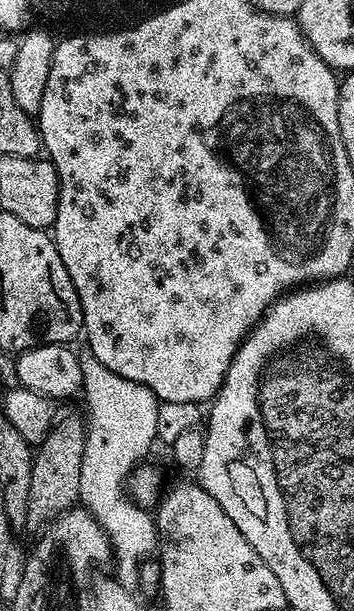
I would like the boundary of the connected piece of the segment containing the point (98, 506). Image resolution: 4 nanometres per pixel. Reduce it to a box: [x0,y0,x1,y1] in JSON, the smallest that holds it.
[78,351,162,576]

